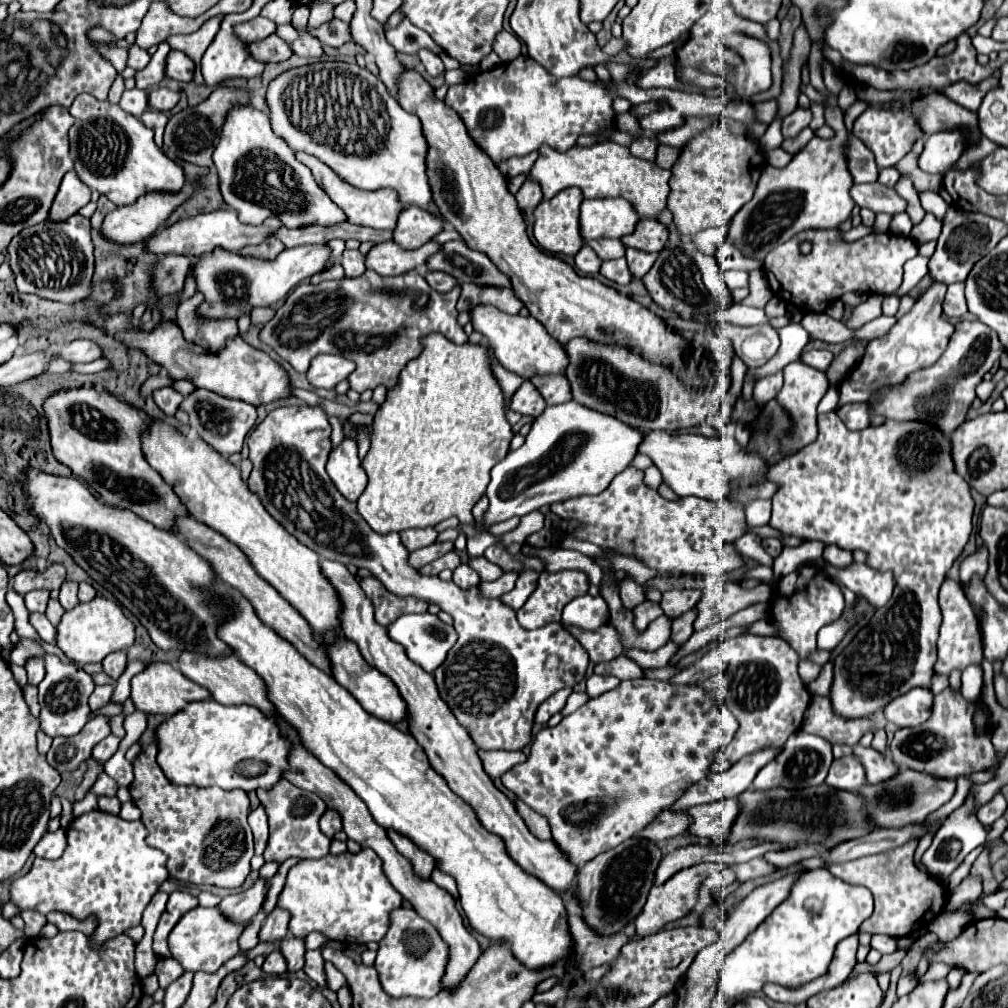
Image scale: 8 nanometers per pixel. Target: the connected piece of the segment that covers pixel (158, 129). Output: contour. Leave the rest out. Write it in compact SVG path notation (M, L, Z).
M145 110L141 114L141 120L147 128L151 128L155 132L155 142L159 146L163 146L163 130L165 130L165 124L167 124L167 116L163 112L157 112L157 110Z

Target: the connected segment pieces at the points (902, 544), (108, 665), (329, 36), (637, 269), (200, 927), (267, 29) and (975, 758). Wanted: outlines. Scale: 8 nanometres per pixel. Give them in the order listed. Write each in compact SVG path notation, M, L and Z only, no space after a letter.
M825 412L825 414L819 414L817 440L807 444L805 448L801 448L801 452L769 466L765 472L765 478L779 486L773 496L773 516L769 522L773 528L779 528L783 534L797 536L801 540L819 540L819 542L827 542L827 544L837 544L843 550L863 550L867 554L867 564L871 568L875 568L879 572L887 572L887 570L893 572L895 582L897 582L889 604L885 604L885 608L875 610L873 618L861 626L861 630L857 632L853 642L835 658L835 680L833 680L833 692L829 694L833 700L833 708L837 708L837 712L841 712L843 716L853 716L853 718L871 716L873 712L877 712L885 704L889 704L893 698L909 692L915 686L931 688L931 678L935 674L933 666L937 662L937 636L939 636L939 626L941 626L941 610L937 604L939 586L945 580L945 574L953 566L955 558L963 552L963 546L967 544L971 528L973 528L971 526L971 516L973 516L971 488L965 482L965 478L955 472L955 462L951 456L951 436L941 432L937 426L933 426L929 422L921 422L921 420L907 420L907 422L885 420L885 424L881 424L881 426L869 426L865 430L849 430L835 412Z
M119 650L119 652L113 652L109 656L103 658L101 666L103 666L103 672L109 674L113 680L117 680L121 676L121 672L125 670L125 664L127 664L127 656L125 656L125 650Z
M333 18L333 20L325 22L323 26L319 26L317 30L309 30L309 32L327 46L341 46L341 44L351 40L349 26L339 18Z
M627 248L625 258L627 258L627 264L629 264L629 270L631 270L633 278L639 280L639 278L643 278L643 276L649 272L649 268L655 264L657 254L651 254L651 252L647 254L647 252L641 252L641 250L635 250L635 248Z
M197 906L189 910L185 916L181 916L181 920L173 926L167 938L171 958L177 960L183 966L183 970L189 970L189 972L197 972L197 970L215 972L225 960L233 958L239 952L237 938L243 932L243 928L245 928L243 924L241 926L229 924L229 920L225 920L221 912L217 912L217 908Z
M257 16L257 18L249 20L249 22L235 24L235 26L233 26L233 32L235 32L235 36L237 36L241 42L249 44L249 42L257 42L257 40L263 40L265 36L273 34L275 28L277 28L275 22Z
M951 688L935 696L933 702L933 714L929 720L925 720L919 726L913 728L901 728L895 732L889 748L893 762L899 768L913 768L927 772L931 776L939 778L957 778L961 774L971 774L971 772L981 772L989 770L995 752L991 744L991 732L977 736L975 726L973 726L973 712L975 708L961 700L961 694L953 692Z

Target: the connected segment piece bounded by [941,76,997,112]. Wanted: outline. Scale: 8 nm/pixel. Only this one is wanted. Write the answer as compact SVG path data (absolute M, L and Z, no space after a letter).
M989 76L989 78L985 78L985 80L977 82L977 84L971 84L971 82L961 80L961 82L955 82L955 84L947 86L947 88L943 88L941 94L945 94L945 96L947 96L949 100L953 100L953 102L965 106L967 110L977 112L981 100L983 100L983 96L985 96L985 92L987 92L989 88L993 88L993 84L997 84L997 78L995 78L995 76Z

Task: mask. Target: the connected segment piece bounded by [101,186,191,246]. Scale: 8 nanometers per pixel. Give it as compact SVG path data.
M185 186L177 196L141 196L135 204L119 206L105 216L101 236L121 246L143 242L189 194L191 186Z

